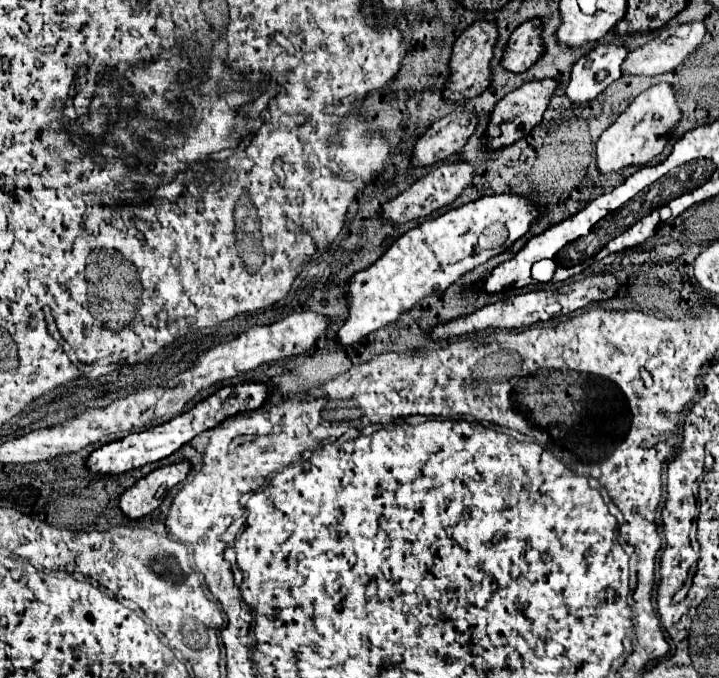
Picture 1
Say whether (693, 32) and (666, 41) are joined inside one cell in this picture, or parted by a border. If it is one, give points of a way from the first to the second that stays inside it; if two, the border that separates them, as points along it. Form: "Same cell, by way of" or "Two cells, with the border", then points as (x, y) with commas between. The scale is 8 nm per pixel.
Same cell, by way of (689, 41), (676, 41)

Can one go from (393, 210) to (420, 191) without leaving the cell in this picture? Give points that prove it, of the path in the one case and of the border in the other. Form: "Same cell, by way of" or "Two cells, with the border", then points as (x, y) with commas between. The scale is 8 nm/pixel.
Same cell, by way of (411, 198)

